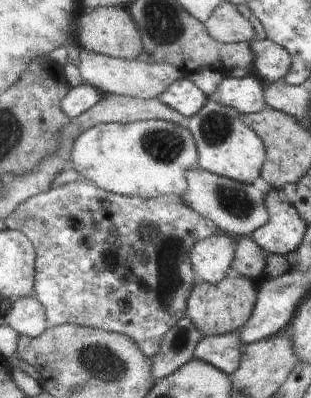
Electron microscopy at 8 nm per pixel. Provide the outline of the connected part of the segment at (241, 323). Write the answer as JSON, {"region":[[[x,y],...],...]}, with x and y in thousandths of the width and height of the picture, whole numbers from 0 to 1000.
{"region":[[[756,681],[736,686],[733,696],[701,714],[640,706],[617,746],[608,749],[605,791],[621,799],[659,844],[717,842],[781,829],[823,781],[839,714],[842,706],[823,706]]]}

